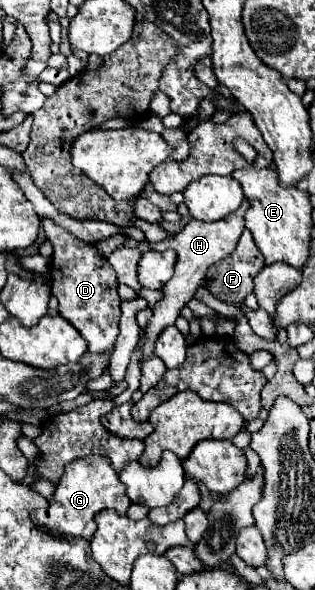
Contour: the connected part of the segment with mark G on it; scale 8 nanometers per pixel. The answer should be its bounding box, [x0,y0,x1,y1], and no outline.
[31,455,131,541]

